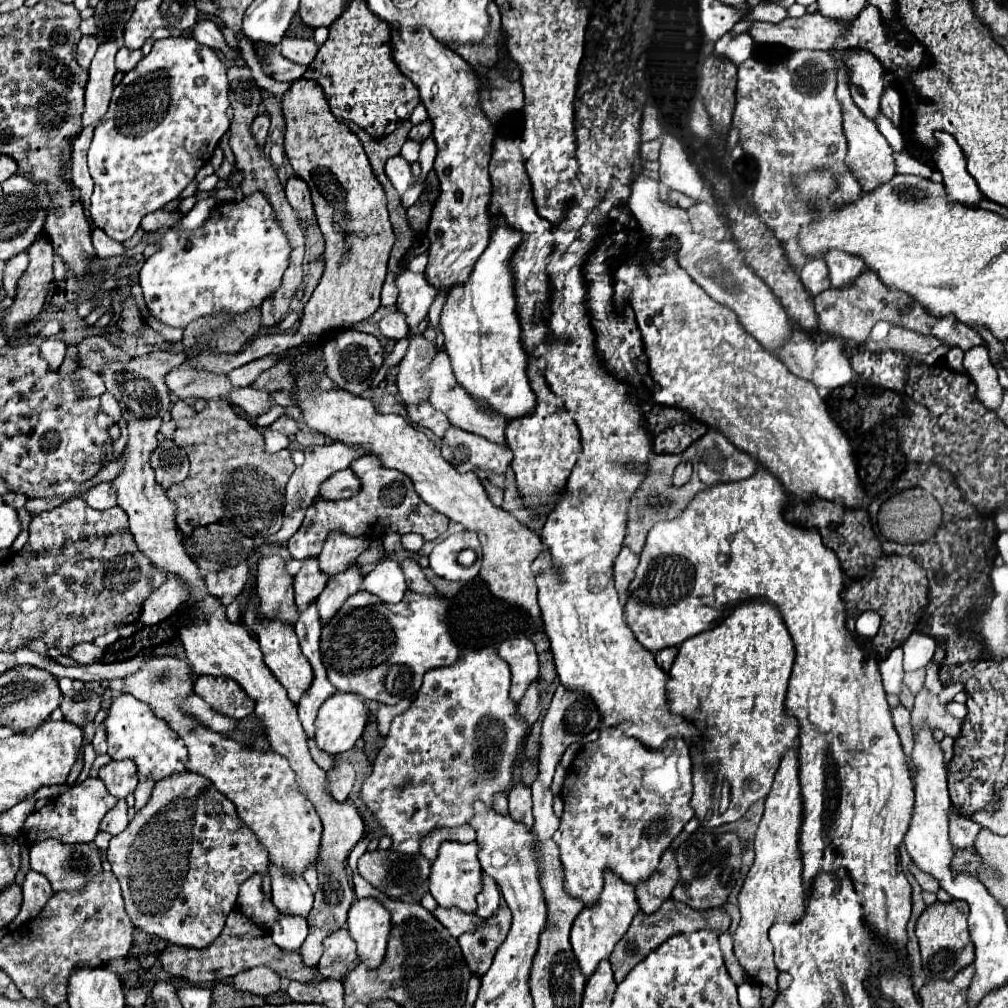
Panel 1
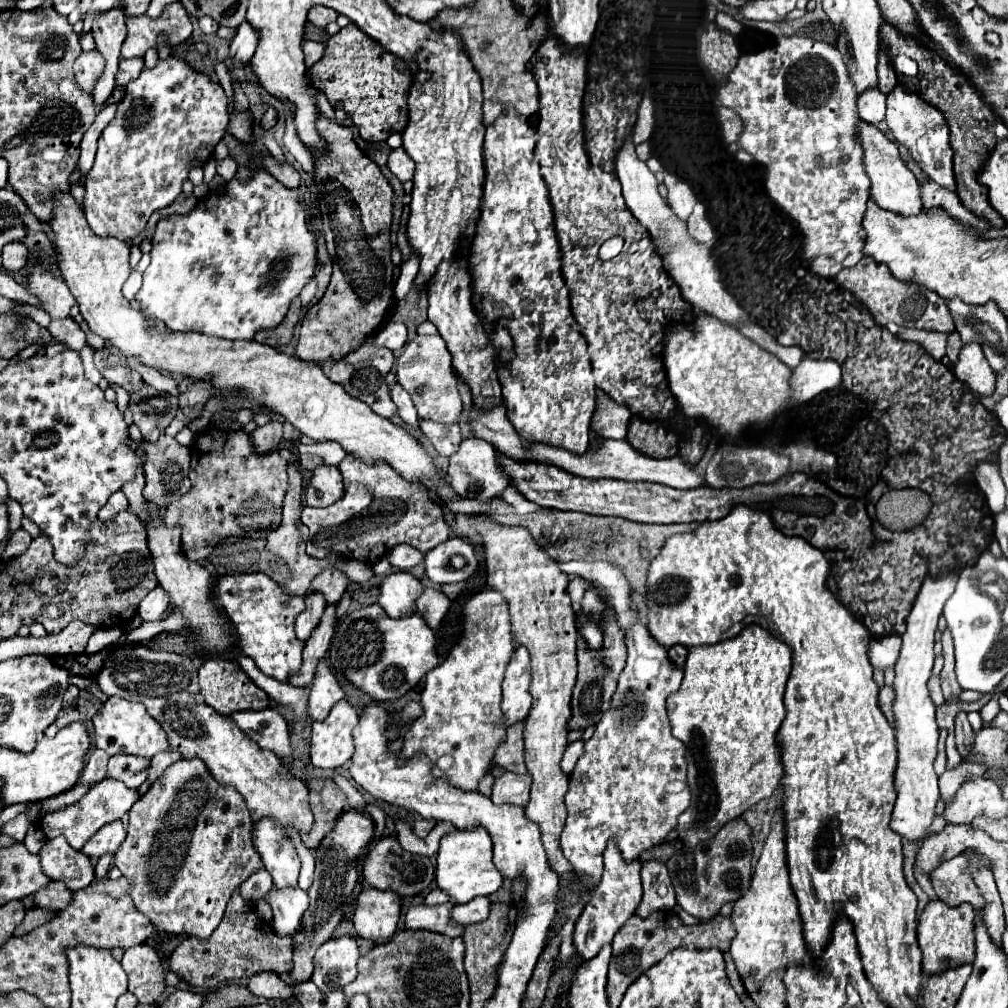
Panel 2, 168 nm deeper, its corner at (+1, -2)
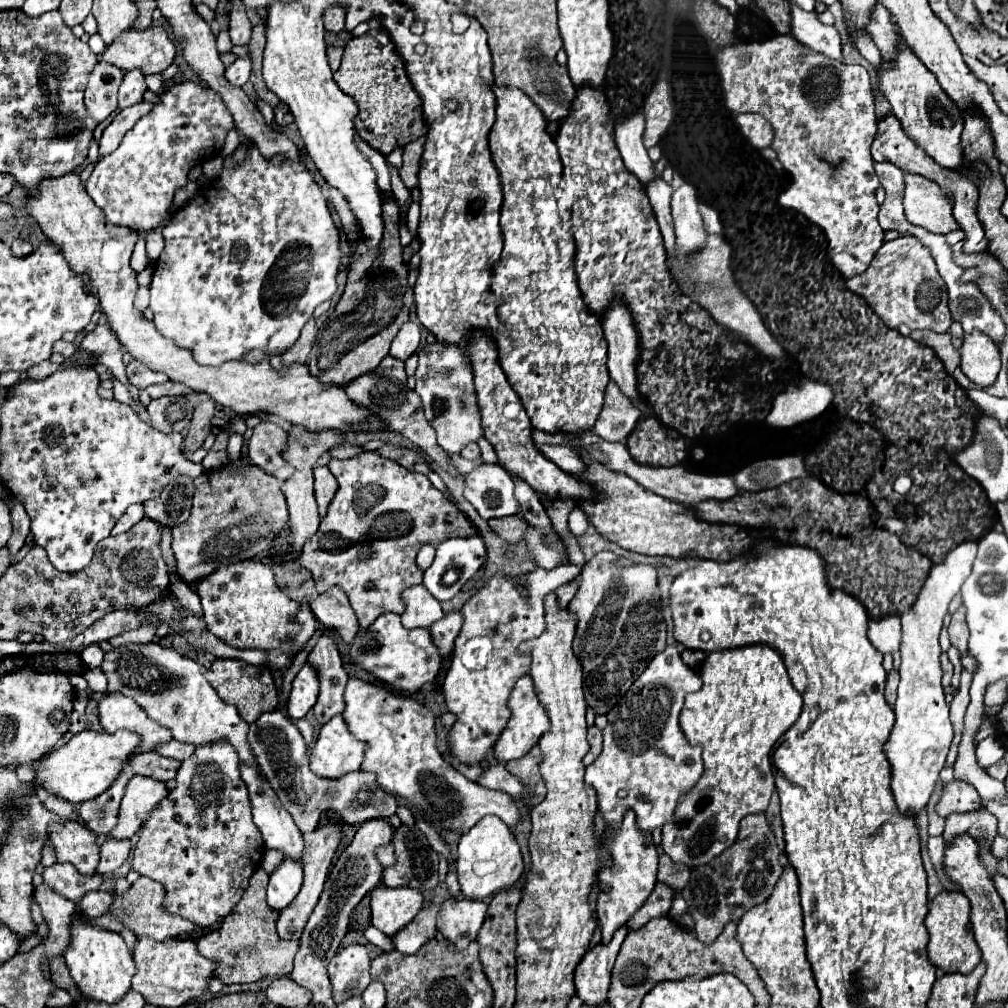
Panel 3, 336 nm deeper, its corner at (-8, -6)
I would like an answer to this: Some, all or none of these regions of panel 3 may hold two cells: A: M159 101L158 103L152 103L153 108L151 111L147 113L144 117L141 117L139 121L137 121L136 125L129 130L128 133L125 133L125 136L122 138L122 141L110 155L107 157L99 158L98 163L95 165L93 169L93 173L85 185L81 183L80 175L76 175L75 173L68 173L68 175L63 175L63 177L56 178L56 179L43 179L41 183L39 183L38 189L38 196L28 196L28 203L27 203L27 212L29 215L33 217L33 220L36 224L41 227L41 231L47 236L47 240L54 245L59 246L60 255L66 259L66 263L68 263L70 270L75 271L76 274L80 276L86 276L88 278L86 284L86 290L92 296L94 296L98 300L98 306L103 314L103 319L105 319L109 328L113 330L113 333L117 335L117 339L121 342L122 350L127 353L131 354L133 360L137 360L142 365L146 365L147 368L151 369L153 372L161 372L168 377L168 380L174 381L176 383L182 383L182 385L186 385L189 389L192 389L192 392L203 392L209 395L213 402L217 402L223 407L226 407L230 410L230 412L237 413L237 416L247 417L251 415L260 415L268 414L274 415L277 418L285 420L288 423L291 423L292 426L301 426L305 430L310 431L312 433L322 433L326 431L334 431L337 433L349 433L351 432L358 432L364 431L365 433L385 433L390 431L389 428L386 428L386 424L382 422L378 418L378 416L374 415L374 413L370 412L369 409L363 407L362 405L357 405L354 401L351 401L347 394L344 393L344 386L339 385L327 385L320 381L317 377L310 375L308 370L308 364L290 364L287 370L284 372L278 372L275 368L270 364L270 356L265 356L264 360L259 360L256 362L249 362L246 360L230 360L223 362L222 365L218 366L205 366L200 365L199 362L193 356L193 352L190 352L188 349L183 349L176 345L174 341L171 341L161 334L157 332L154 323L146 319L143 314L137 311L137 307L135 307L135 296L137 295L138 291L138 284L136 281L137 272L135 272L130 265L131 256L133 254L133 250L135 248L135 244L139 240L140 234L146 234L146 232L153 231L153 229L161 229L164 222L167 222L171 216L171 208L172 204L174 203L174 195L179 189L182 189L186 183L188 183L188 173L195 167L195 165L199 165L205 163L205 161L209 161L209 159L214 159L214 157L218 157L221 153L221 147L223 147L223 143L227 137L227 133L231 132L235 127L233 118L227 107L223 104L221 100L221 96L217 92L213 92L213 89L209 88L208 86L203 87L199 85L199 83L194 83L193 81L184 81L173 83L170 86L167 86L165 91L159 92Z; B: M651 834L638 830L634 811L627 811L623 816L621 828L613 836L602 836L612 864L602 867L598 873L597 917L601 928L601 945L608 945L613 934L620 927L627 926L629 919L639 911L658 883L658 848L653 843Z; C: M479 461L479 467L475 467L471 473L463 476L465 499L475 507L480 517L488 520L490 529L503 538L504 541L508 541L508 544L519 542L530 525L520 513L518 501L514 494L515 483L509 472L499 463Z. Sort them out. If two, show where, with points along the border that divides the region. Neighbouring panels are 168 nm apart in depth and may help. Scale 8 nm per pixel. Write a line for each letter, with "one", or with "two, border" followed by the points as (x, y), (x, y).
A: two, border (84, 185), (86, 193), (101, 209), (106, 220), (137, 230), (140, 233)
B: one
C: two, border (519, 513), (493, 517), (488, 520)

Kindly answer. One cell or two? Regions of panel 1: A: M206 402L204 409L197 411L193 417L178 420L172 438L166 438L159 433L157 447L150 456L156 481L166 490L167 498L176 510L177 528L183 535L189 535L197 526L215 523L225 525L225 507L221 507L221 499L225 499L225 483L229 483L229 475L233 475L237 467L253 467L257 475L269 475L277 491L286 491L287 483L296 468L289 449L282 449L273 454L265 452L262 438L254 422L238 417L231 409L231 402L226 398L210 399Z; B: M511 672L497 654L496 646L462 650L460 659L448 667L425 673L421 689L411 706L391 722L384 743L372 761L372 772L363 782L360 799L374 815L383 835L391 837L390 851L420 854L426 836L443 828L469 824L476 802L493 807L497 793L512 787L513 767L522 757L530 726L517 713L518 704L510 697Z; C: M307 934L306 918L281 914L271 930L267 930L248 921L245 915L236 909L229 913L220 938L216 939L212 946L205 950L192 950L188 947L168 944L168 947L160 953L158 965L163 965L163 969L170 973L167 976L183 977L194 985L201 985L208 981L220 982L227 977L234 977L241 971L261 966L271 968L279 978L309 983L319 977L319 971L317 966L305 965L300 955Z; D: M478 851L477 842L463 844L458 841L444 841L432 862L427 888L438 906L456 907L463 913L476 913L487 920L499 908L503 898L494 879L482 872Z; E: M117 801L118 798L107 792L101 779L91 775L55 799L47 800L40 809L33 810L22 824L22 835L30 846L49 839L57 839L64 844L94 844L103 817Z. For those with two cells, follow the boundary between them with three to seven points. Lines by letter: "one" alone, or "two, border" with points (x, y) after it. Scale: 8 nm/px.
A: two, border (172, 438), (184, 451), (189, 461), (189, 467), (183, 480), (174, 482), (165, 489)
B: one
C: two, border (270, 930), (269, 933), (272, 940), (285, 953), (299, 953)
D: two, border (482, 872), (480, 874), (480, 890), (475, 898), (476, 912)
E: one

